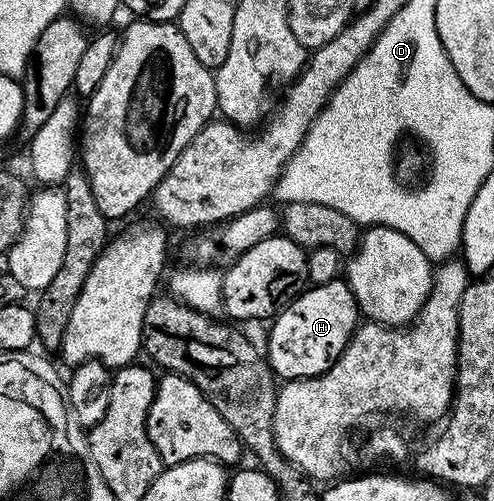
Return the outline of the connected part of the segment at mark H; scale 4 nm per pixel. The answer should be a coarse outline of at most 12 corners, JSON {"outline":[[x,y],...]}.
{"outline":[[347,280],[305,288],[271,318],[281,382],[322,375],[361,321]]}

